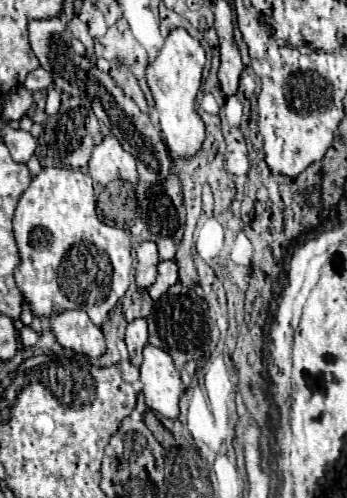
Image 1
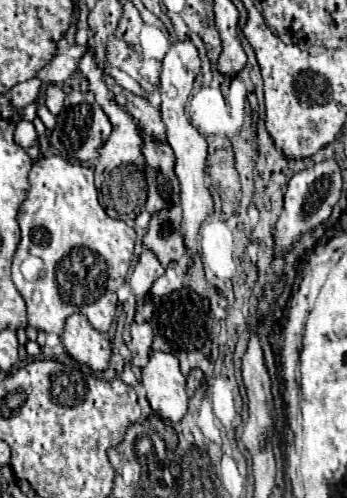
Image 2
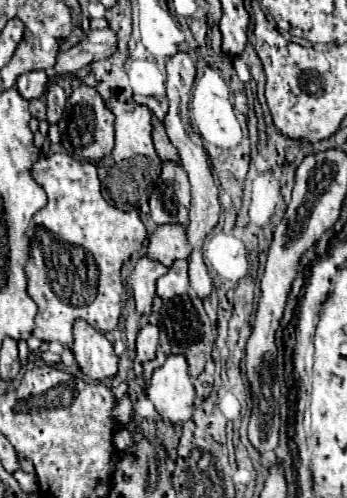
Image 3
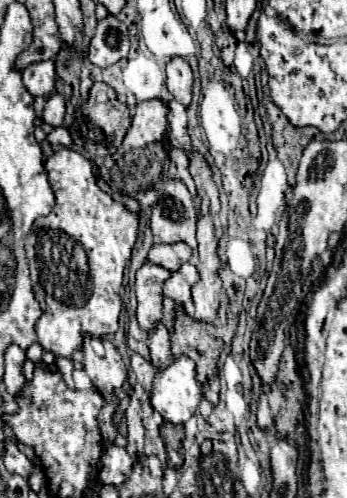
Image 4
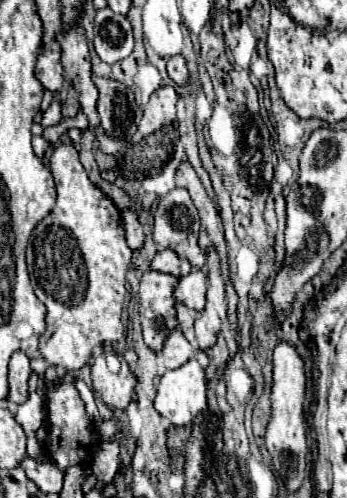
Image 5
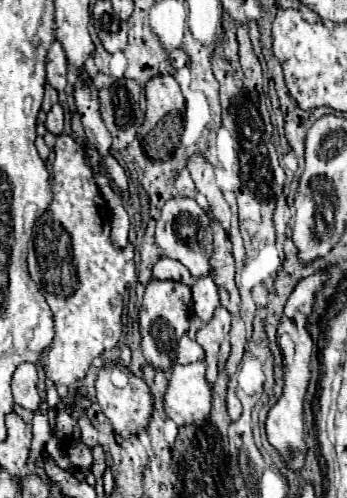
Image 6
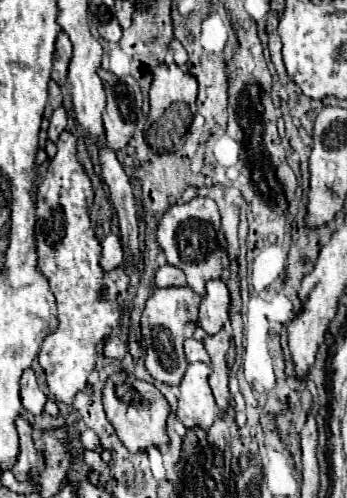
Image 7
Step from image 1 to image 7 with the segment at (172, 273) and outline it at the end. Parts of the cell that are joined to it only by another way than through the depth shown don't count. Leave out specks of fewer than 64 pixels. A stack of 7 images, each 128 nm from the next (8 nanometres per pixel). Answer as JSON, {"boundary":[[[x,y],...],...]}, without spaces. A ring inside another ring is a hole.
{"boundary":[[[210,280],[206,288],[206,296],[200,304],[200,326],[214,336],[224,328],[228,322],[228,308],[230,308],[230,292],[222,280]]]}

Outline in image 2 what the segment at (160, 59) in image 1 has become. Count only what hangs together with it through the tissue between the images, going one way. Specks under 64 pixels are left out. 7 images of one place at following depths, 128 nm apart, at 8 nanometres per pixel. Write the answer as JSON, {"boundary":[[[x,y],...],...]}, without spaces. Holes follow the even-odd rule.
{"boundary":[[[190,40],[174,42],[168,50],[168,54],[164,56],[164,62],[162,62],[160,94],[162,94],[162,120],[166,124],[168,144],[172,146],[172,150],[176,154],[176,176],[180,180],[180,204],[182,204],[182,212],[184,212],[182,230],[184,230],[184,242],[188,248],[190,264],[196,258],[196,250],[190,250],[190,244],[194,246],[200,224],[210,214],[214,214],[214,200],[210,196],[206,176],[204,176],[206,140],[204,140],[204,136],[200,136],[200,132],[190,124],[190,120],[186,116],[186,100],[192,92],[192,84],[194,84],[194,78],[198,76],[198,72],[200,72],[200,56],[198,56],[196,46]]]}

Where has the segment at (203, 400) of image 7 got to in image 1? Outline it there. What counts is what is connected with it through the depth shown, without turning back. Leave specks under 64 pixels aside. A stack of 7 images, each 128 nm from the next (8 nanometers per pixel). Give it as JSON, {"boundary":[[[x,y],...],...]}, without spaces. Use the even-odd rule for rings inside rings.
{"boundary":[[[148,344],[148,348],[144,348],[140,380],[144,384],[142,392],[146,396],[146,406],[164,418],[178,418],[178,400],[184,394],[184,384],[172,356]]]}

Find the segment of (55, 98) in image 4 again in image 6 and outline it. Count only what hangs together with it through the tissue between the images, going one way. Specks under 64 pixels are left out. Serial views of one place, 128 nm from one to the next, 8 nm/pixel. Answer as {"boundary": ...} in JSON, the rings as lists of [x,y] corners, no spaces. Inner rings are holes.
{"boundary":[[[54,104],[52,110],[48,112],[48,118],[46,118],[46,130],[52,132],[52,134],[62,134],[64,130],[64,110],[60,104]]]}

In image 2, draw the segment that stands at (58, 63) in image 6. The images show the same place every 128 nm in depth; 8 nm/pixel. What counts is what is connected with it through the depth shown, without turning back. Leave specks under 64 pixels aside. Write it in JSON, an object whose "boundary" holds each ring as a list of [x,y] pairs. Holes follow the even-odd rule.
{"boundary":[[[30,78],[26,82],[20,82],[16,84],[12,90],[10,90],[10,102],[14,108],[26,108],[28,104],[32,104],[40,92],[40,80],[38,78]]]}

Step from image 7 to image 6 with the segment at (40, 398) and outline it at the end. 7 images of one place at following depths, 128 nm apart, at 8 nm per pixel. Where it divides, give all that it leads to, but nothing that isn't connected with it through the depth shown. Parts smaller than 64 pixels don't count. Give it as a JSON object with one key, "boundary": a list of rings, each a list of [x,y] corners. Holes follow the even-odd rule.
{"boundary":[[[20,364],[14,372],[12,378],[12,392],[14,392],[14,400],[16,404],[20,404],[26,410],[38,410],[40,404],[40,396],[38,396],[38,374],[36,374],[36,366],[34,364]]]}

